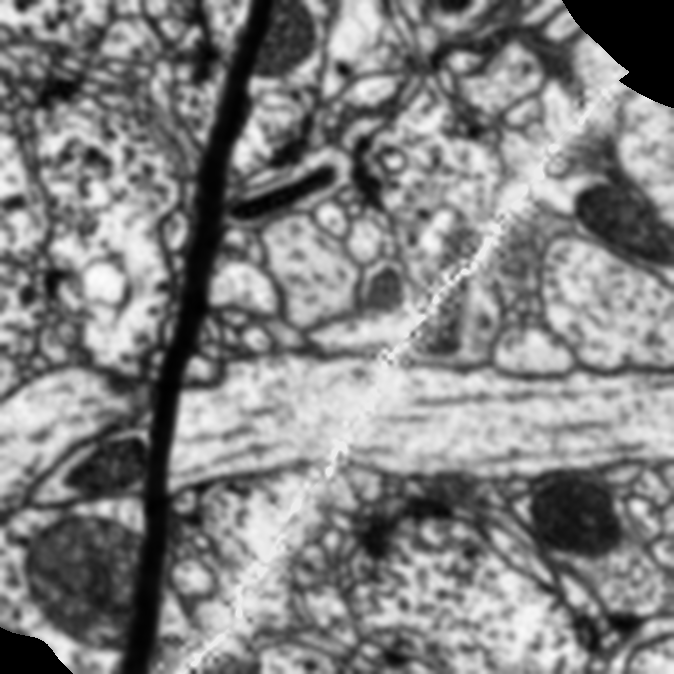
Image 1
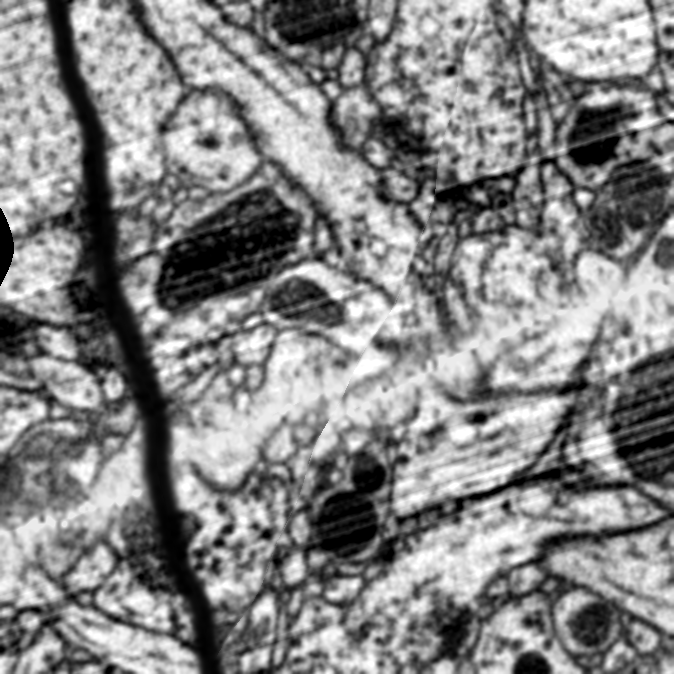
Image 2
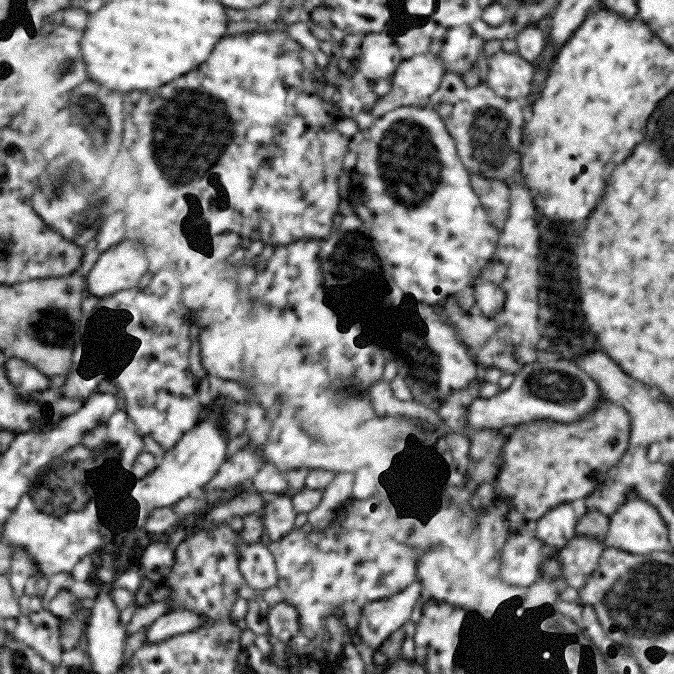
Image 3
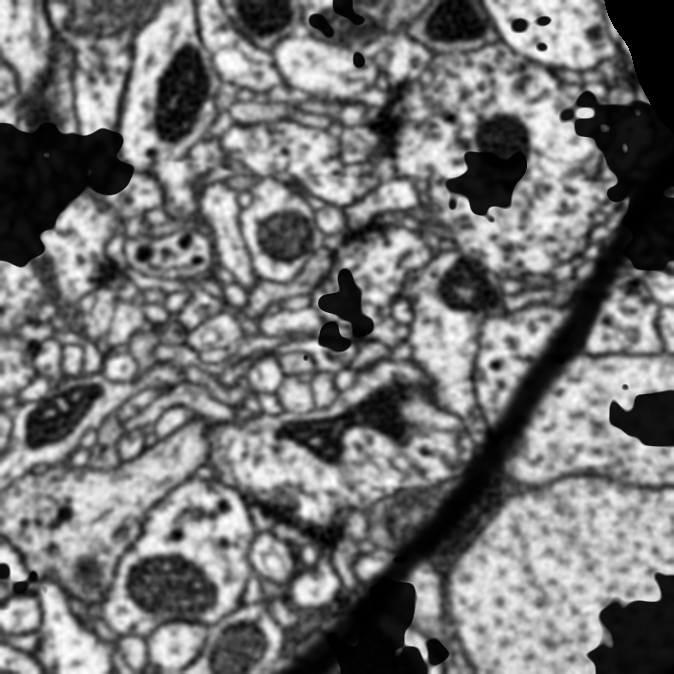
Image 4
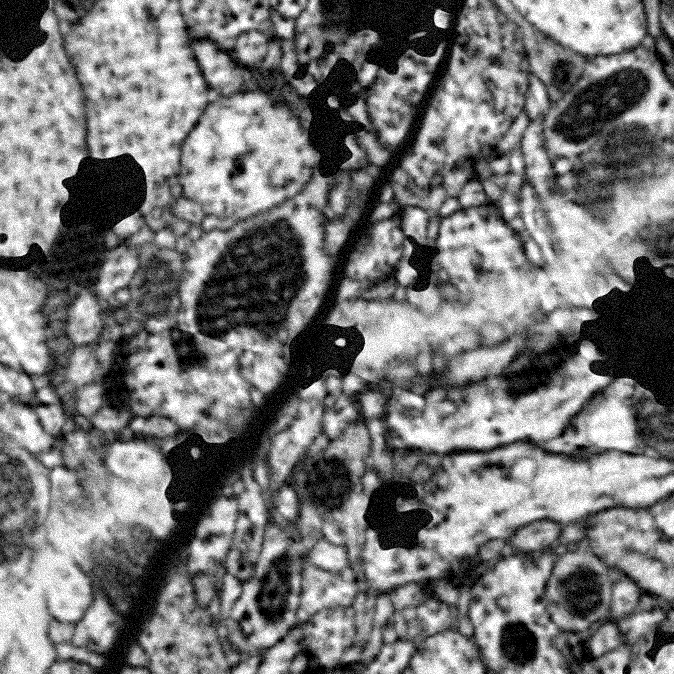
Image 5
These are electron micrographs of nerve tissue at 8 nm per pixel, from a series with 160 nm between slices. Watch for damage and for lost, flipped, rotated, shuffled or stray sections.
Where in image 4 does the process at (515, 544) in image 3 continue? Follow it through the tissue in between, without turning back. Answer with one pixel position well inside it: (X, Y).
(316, 588)

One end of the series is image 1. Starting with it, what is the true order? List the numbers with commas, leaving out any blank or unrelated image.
1, 2, 5, 4, 3

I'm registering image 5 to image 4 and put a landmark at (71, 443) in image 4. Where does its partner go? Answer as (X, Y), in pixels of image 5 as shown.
(243, 593)

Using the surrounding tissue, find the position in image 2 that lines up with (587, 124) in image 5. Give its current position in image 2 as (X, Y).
(592, 150)

